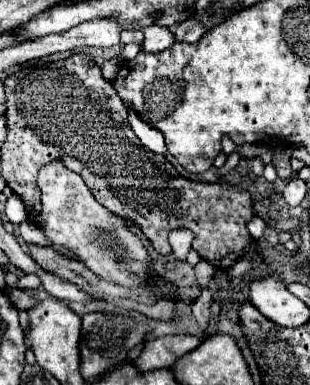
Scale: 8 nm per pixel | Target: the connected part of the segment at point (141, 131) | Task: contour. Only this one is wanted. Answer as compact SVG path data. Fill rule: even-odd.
M128 110L128 120L130 120L130 128L134 130L134 134L140 138L140 142L150 152L154 152L154 154L166 154L164 136L158 130L154 130L150 124L142 122L134 110Z

